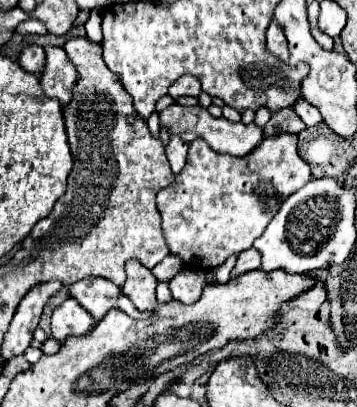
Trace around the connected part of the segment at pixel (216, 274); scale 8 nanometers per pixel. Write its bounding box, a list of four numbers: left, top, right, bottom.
[206,257,236,283]

